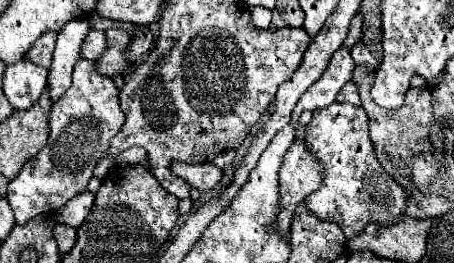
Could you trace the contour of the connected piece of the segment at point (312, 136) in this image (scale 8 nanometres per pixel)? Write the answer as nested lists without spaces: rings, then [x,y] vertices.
[[[332,103],[330,107],[324,109],[316,109],[312,121],[306,127],[306,143],[310,145],[310,149],[320,157],[322,165],[324,165],[324,181],[320,185],[318,191],[310,193],[304,201],[304,205],[310,209],[310,213],[314,213],[316,217],[320,217],[322,221],[332,221],[338,223],[344,237],[352,239],[356,237],[368,223],[376,223],[376,225],[390,225],[396,223],[398,217],[402,215],[402,209],[406,205],[406,191],[378,165],[378,159],[374,155],[370,137],[368,137],[368,117],[364,113],[362,107],[354,107],[352,103]]]

